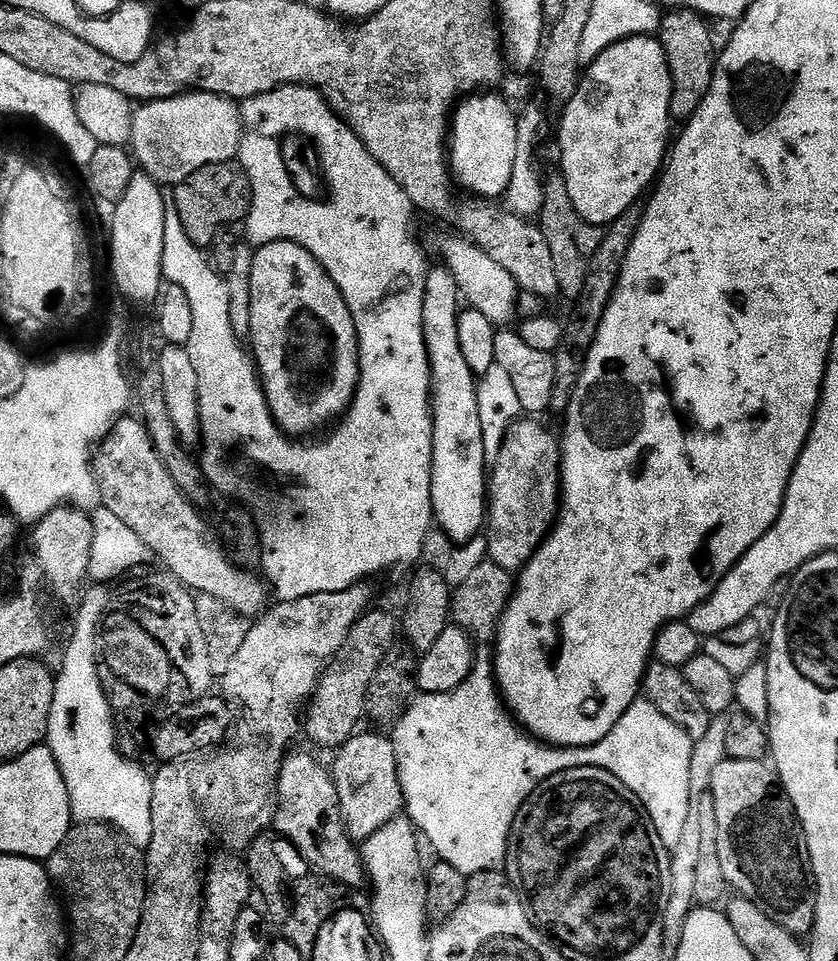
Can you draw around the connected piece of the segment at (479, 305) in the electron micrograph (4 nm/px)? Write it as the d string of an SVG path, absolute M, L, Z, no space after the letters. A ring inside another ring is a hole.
M459 235L448 236L440 244L440 256L443 267L458 282L458 290L463 303L473 312L484 315L495 326L508 326L516 316L516 295L518 289L514 278L502 270L490 254L483 252L471 239L461 238ZM457 236L457 237L456 237ZM460 239L460 240L459 240Z

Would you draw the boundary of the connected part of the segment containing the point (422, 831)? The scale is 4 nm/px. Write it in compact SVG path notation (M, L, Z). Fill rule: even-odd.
M488 646L475 649L472 673L460 688L442 694L417 695L404 711L404 717L396 721L394 731L396 733L391 733L390 739L396 751L396 769L404 795L406 815L415 824L417 833L432 843L433 850L437 852L435 855L454 866L454 870L462 870L462 874L469 878L480 872L497 871L507 856L509 859L510 841L514 836L516 815L520 809L532 799L541 785L571 768L605 768L614 773L652 819L657 841L668 850L678 846L687 815L694 807L690 786L694 742L686 730L674 726L674 722L663 716L651 702L643 698L634 701L626 714L622 714L610 735L594 746L567 750L545 746L522 734L514 723L504 697L500 695L494 652Z

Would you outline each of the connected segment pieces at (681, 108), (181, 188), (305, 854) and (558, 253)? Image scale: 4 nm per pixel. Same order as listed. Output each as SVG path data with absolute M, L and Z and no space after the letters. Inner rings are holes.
M672 10L663 17L658 39L664 48L672 75L673 121L691 120L710 90L710 82L714 78L718 63L718 44L716 48L708 24L709 21L699 12L689 10Z
M235 163L207 164L202 170L190 174L184 183L175 185L176 208L174 214L186 230L186 238L194 242L201 250L211 249L212 244L224 232L229 231L239 222L247 221L252 208L252 187L250 178L243 168Z
M293 751L283 763L274 828L292 844L297 853L300 851L299 859L317 877L327 878L348 890L365 883L361 853L348 835L331 771L327 767L323 768L308 752Z
M563 175L548 176L544 182L544 202L538 217L538 227L546 238L546 246L550 246L550 258L554 258L554 274L558 277L560 296L569 302L579 300L586 274L598 246L604 240L604 232L599 227L582 218L578 210L574 210L574 202L570 202L570 190L566 190Z

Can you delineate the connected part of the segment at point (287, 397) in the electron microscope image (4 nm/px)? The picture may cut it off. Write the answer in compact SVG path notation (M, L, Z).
M270 242L255 249L250 288L251 340L250 352L256 361L260 384L281 432L292 438L304 438L300 436L322 427L327 420L343 417L348 411L360 381L360 343L354 318L350 306L346 306L346 298L342 298L324 267L294 242Z

